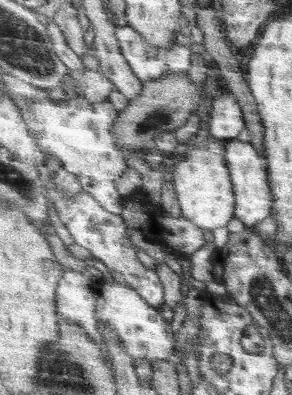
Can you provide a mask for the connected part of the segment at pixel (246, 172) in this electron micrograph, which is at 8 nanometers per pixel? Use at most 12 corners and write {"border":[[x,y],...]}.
{"border":[[233,139],[225,157],[250,228],[273,216],[269,162],[252,142]]}

